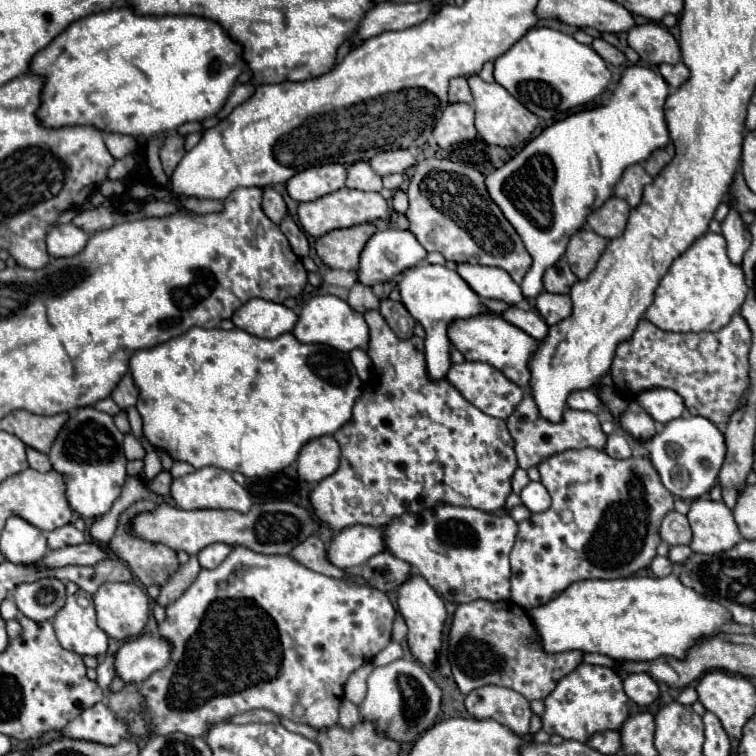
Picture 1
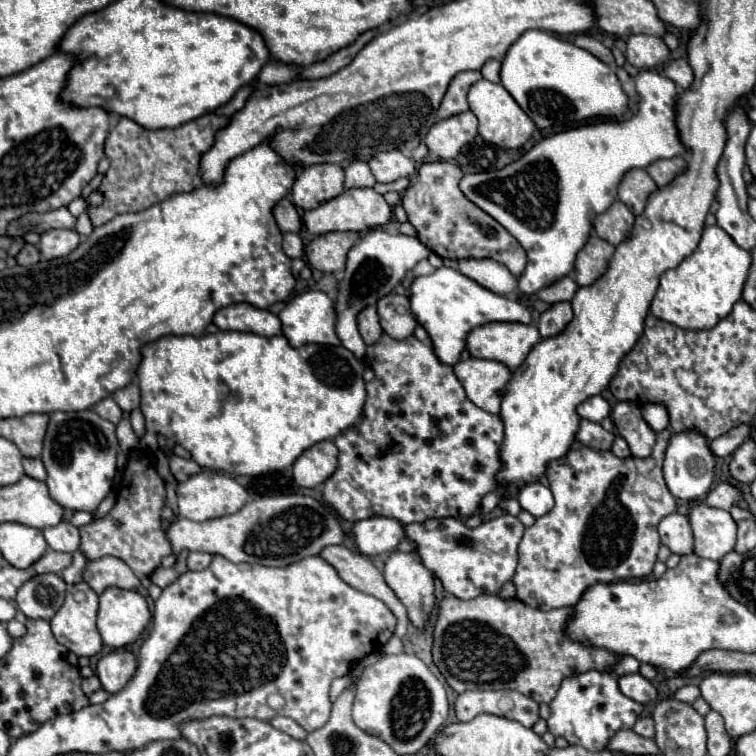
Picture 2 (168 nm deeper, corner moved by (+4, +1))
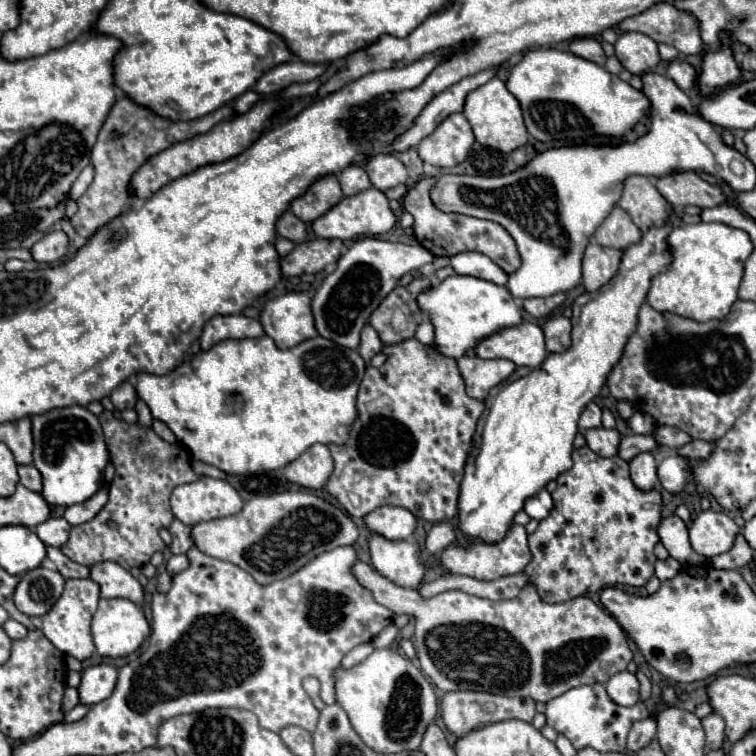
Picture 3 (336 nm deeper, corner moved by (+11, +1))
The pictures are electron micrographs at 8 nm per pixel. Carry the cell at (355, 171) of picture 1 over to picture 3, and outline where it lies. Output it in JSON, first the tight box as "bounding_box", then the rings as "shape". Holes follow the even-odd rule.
{"bounding_box":[337,164,371,196],"shape":[[[357,164],[339,172],[337,180],[339,180],[345,196],[355,196],[355,194],[371,188],[371,180],[369,180],[367,172],[363,170],[363,166],[357,166]]]}

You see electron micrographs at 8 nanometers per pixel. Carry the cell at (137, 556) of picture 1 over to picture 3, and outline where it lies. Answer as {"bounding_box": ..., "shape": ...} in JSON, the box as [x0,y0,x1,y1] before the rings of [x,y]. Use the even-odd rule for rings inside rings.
{"bounding_box":[61,410,199,570],"shape":[[[107,410],[99,414],[99,422],[111,462],[115,466],[109,500],[93,520],[71,528],[69,540],[61,550],[73,562],[85,566],[113,560],[125,570],[141,568],[151,560],[155,552],[161,552],[165,548],[159,530],[169,528],[169,524],[173,522],[173,512],[169,508],[171,490],[179,484],[195,482],[199,476],[191,468],[191,454],[183,444],[169,444],[161,440],[153,432],[153,428],[141,426],[139,422],[127,424]],[[107,512],[109,520],[115,522],[115,526],[107,524]]]}

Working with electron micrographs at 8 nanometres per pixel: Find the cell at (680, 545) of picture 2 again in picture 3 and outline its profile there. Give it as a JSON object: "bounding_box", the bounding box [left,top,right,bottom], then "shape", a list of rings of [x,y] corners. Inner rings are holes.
{"bounding_box":[657,514,707,568],"shape":[[[671,514],[665,520],[661,520],[657,532],[659,532],[661,544],[667,548],[669,556],[679,560],[683,568],[695,568],[695,566],[707,564],[707,560],[703,556],[693,552],[691,542],[689,542],[687,524],[679,516]]]}

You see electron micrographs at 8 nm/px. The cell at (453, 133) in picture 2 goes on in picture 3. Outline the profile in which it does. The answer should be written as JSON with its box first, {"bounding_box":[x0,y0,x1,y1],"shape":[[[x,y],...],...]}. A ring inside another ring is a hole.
{"bounding_box":[417,114,475,168],"shape":[[[451,114],[435,128],[433,134],[421,140],[417,152],[427,164],[453,168],[467,158],[473,142],[475,136],[467,118],[463,114]]]}

